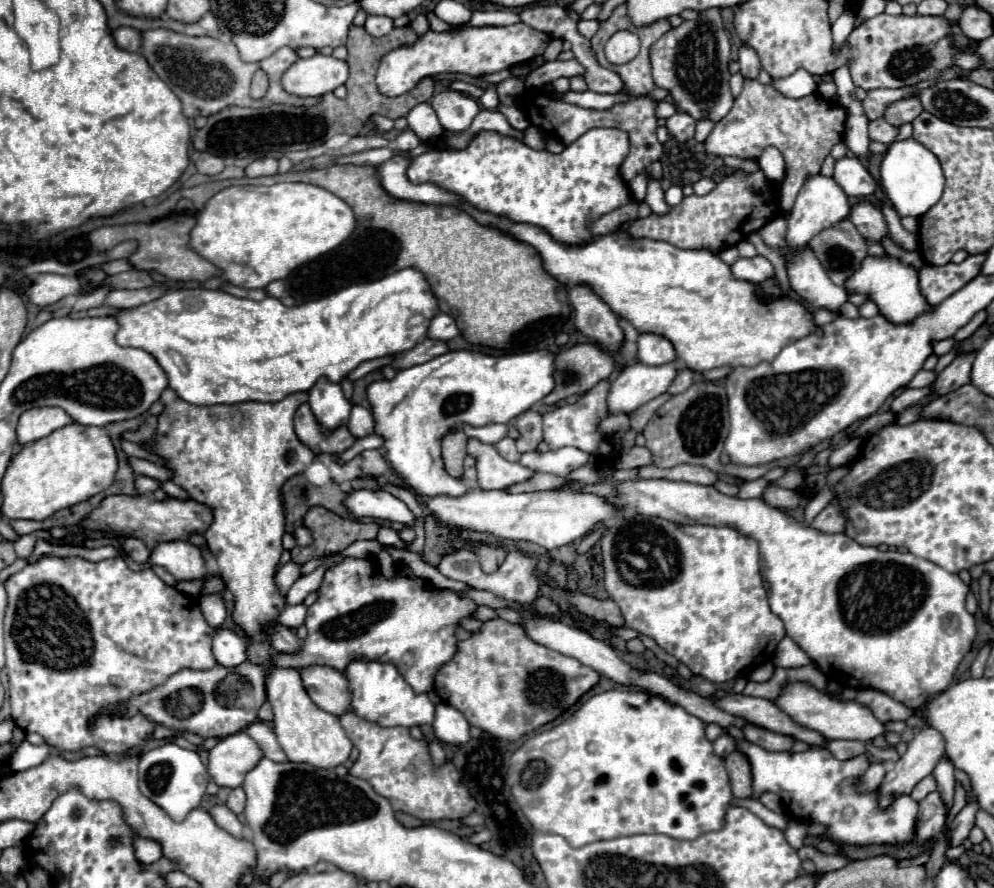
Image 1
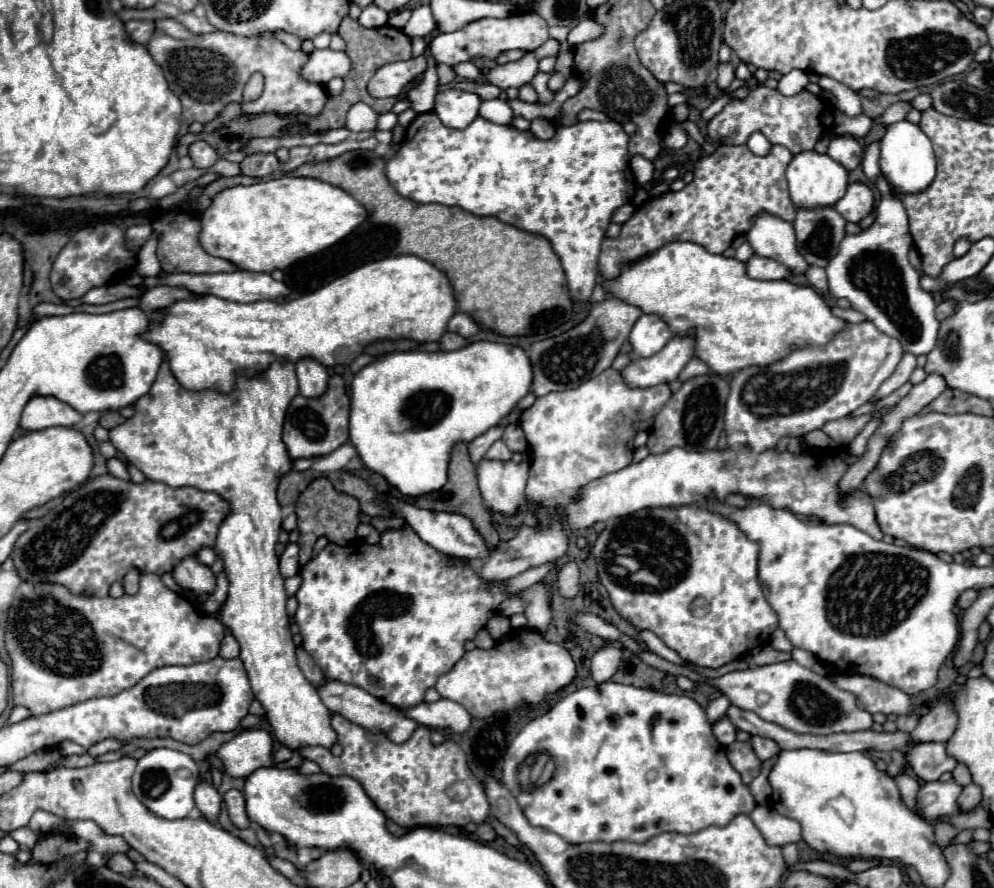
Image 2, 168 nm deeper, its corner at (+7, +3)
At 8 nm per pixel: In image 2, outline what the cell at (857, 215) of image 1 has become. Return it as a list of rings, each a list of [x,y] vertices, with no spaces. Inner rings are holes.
[[[857,181],[847,187],[845,197],[841,197],[835,203],[835,209],[845,221],[859,223],[865,215],[869,215],[873,211],[873,203],[875,203],[875,197],[873,197],[871,187]]]

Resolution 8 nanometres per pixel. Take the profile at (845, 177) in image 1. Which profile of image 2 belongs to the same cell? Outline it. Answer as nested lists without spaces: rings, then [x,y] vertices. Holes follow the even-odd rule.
[[[837,135],[835,139],[831,139],[827,153],[835,161],[839,161],[847,171],[853,171],[855,167],[859,167],[863,159],[863,147],[855,137],[849,137],[849,135]]]

